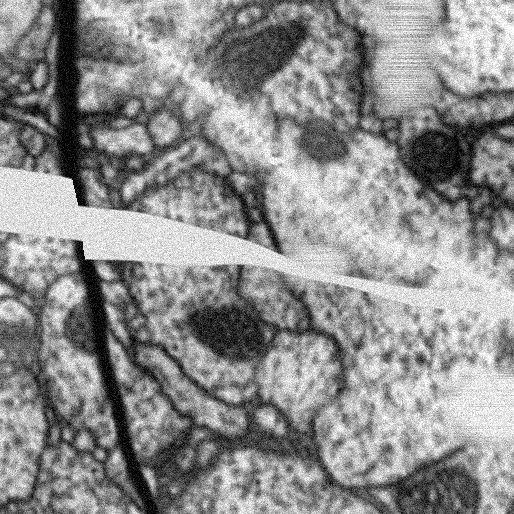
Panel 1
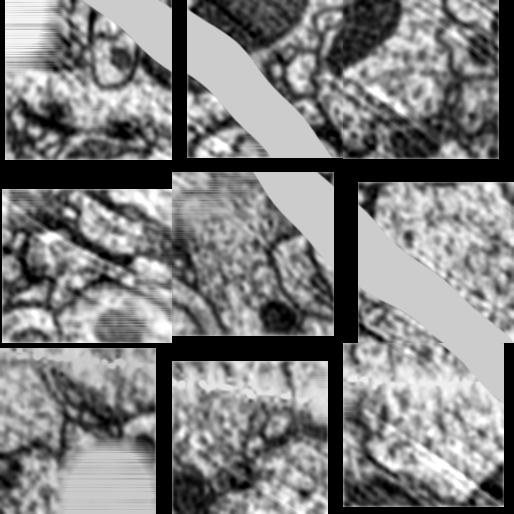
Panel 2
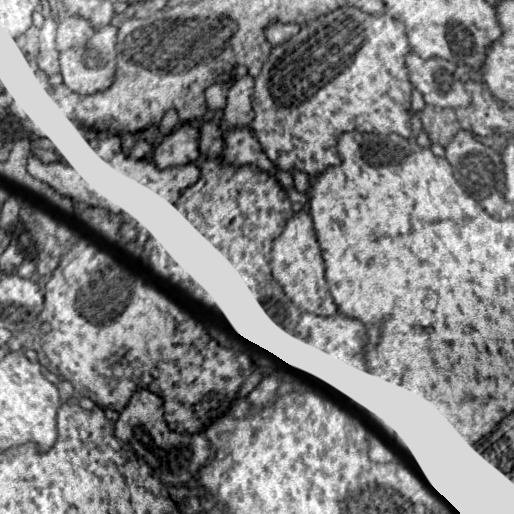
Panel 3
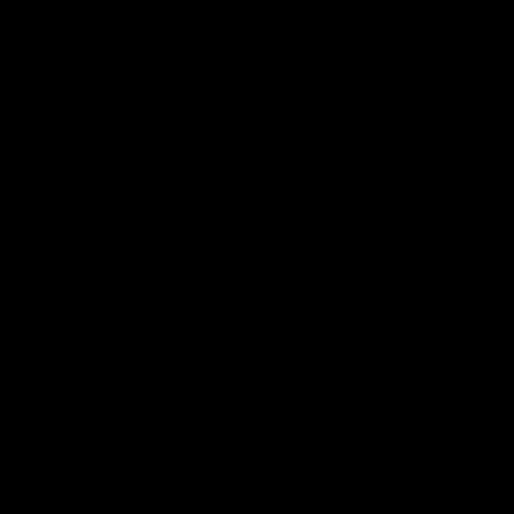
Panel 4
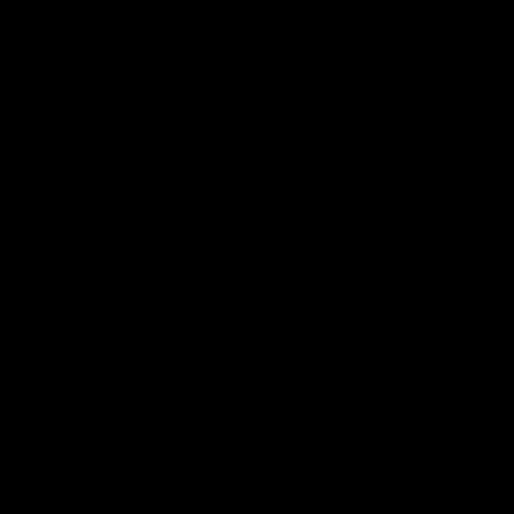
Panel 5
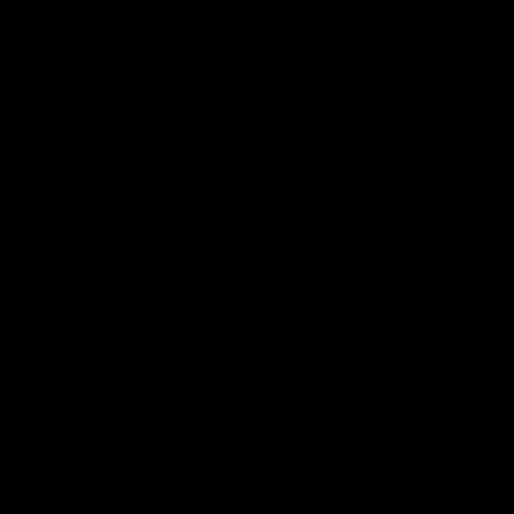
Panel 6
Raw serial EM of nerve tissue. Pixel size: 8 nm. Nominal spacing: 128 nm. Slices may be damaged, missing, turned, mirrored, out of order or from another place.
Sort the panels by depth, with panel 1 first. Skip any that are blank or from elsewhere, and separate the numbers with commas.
1, 3, 2

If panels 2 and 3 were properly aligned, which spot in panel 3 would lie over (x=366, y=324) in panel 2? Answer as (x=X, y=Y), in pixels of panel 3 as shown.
(x=342, y=295)

